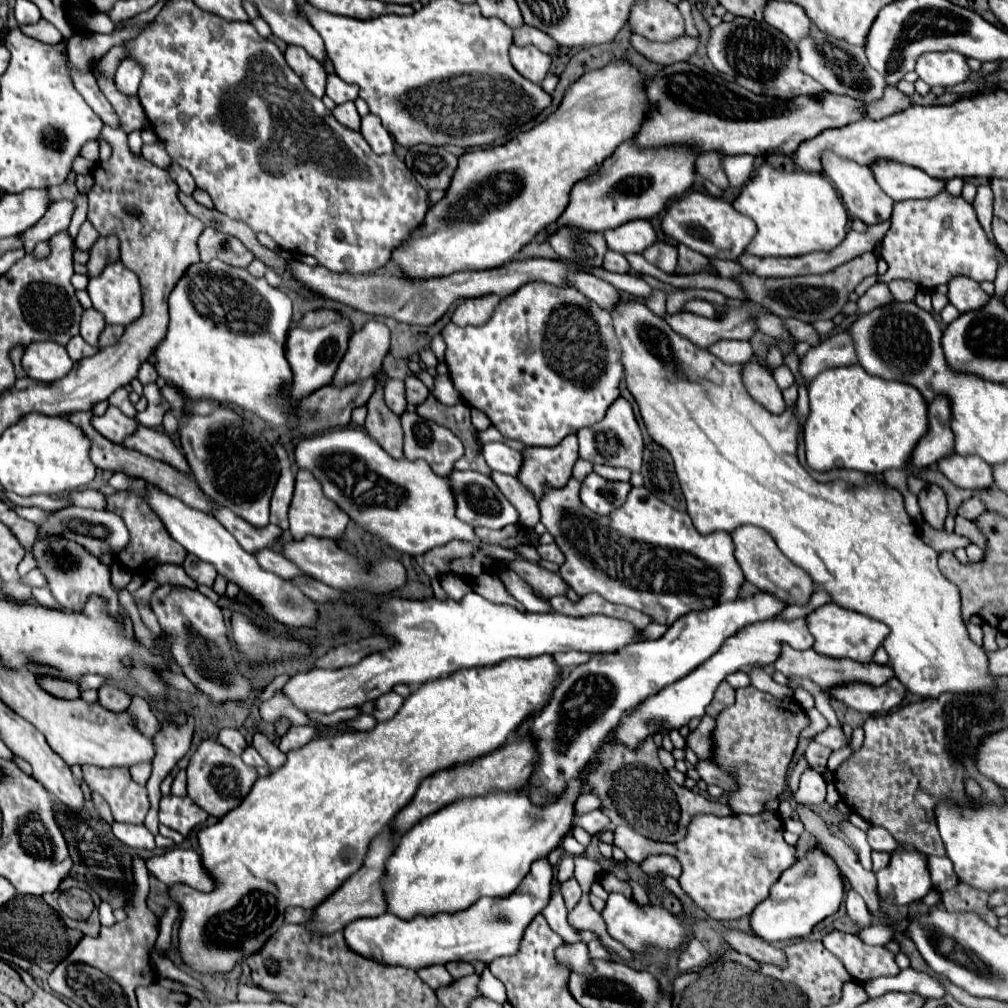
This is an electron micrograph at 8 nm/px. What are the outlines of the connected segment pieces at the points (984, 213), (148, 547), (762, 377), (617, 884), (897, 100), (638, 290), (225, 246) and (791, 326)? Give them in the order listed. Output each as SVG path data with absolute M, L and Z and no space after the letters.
M979 185L977 187L977 197L973 201L973 207L977 211L977 217L979 217L981 225L987 229L987 236L995 243L991 227L993 219L993 191L991 191L989 185Z
M119 491L107 497L107 509L117 513L119 517L123 517L123 521L129 527L131 533L131 543L127 545L125 553L117 555L117 561L123 563L129 571L141 571L147 567L155 567L161 563L177 563L181 565L187 557L187 551L167 533L165 525L159 521L159 517L155 517L155 513L151 513L147 509L147 505L143 505L143 501L139 501L139 497L131 497L127 491Z
M747 361L741 365L741 379L745 389L749 391L749 395L761 403L763 407L767 407L771 413L781 413L785 409L785 401L781 395L781 389L777 387L771 371L767 371L767 367L763 367L757 361Z
M603 873L601 877L599 877L599 883L607 889L607 891L621 891L621 893L627 893L627 895L631 895L631 887L625 883L625 881L619 881L619 879L615 879L613 875L607 875L607 873Z
M889 85L887 91L885 91L885 95L883 95L883 99L863 105L863 115L865 115L867 119L877 121L877 119L883 119L883 117L887 117L887 115L905 111L909 105L911 105L909 95L905 95L903 91L899 91L895 85Z
M596 267L591 272L596 277L605 279L607 283L613 283L619 291L625 291L633 297L639 297L639 299L647 299L651 297L653 289L649 287L649 283L645 283L645 279L639 279L639 277L631 277L629 273L627 275L615 275L615 273L609 273L602 267Z
M207 227L199 237L199 253L201 261L219 259L235 267L247 267L255 257L239 239L223 235L221 231L215 231L211 227Z
M785 319L785 329L789 331L789 335L797 341L797 343L809 343L811 347L821 343L821 335L815 331L813 325L807 325L803 321L795 321L795 319Z

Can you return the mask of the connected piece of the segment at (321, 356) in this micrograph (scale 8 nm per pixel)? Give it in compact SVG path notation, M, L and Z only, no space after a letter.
M329 309L311 311L301 321L293 323L287 333L287 343L285 343L285 357L293 371L293 379L289 383L285 383L281 391L285 395L289 395L291 399L303 399L309 393L313 393L315 389L327 385L331 381L341 357L347 351L349 329L351 329L349 321Z

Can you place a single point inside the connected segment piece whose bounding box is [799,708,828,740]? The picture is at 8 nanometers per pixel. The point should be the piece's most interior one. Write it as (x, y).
(814, 727)

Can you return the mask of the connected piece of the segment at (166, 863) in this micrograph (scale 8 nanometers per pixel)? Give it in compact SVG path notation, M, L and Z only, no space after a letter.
M169 849L161 855L153 855L145 859L147 871L163 881L165 885L171 883L187 883L199 891L211 891L213 883L207 877L203 865L199 865L199 853L191 849Z

